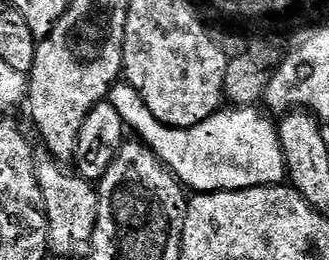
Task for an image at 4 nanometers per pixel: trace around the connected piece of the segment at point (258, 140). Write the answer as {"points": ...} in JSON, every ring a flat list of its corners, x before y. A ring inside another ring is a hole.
{"points":[[129,83,114,85,107,100,119,112,126,127,134,131,134,135,151,148,172,170,177,181,190,191,214,194,220,190,279,186,286,181,285,157,277,126,268,113,260,114,260,109,251,106,225,108,189,130,176,130,157,121,146,101]]}

